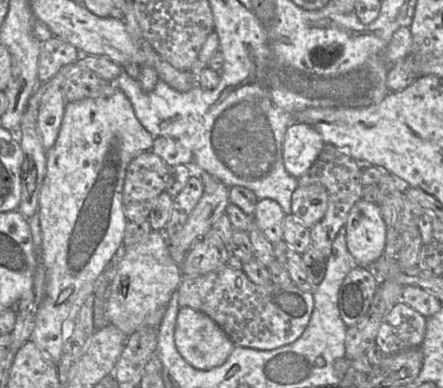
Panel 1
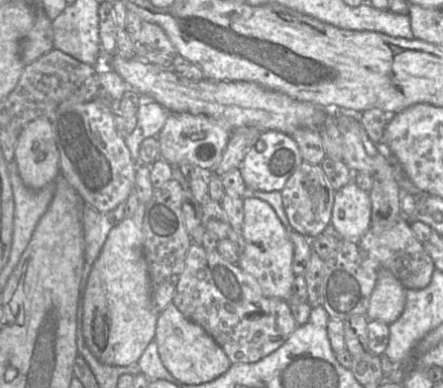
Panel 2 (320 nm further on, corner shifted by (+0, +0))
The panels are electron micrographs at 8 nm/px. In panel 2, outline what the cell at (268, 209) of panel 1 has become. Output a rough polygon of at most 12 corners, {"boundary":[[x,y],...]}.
{"boundary":[[243,198],[237,265],[266,297],[292,295],[293,244],[273,207]]}

